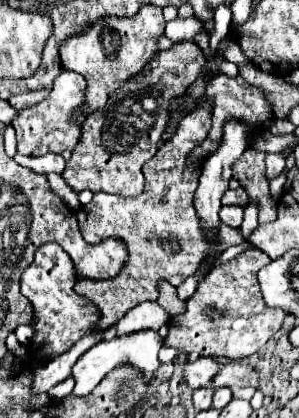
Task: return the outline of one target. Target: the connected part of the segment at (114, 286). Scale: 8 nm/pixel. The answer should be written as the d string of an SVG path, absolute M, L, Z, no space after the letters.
M205 100L181 120L175 136L165 142L147 164L143 164L145 188L141 194L123 198L97 192L87 206L77 210L79 230L87 244L99 244L107 238L117 238L127 246L129 252L129 258L113 280L77 280L75 284L75 292L91 298L91 302L97 302L99 310L103 312L97 328L103 330L115 326L115 322L119 322L127 310L141 302L157 300L157 280L165 278L173 286L179 286L199 268L203 258L243 242L239 232L225 224L217 226L217 240L209 240L195 210L193 196L199 184L201 162L191 162L189 158L191 152L207 138L211 130L211 118L211 100Z

